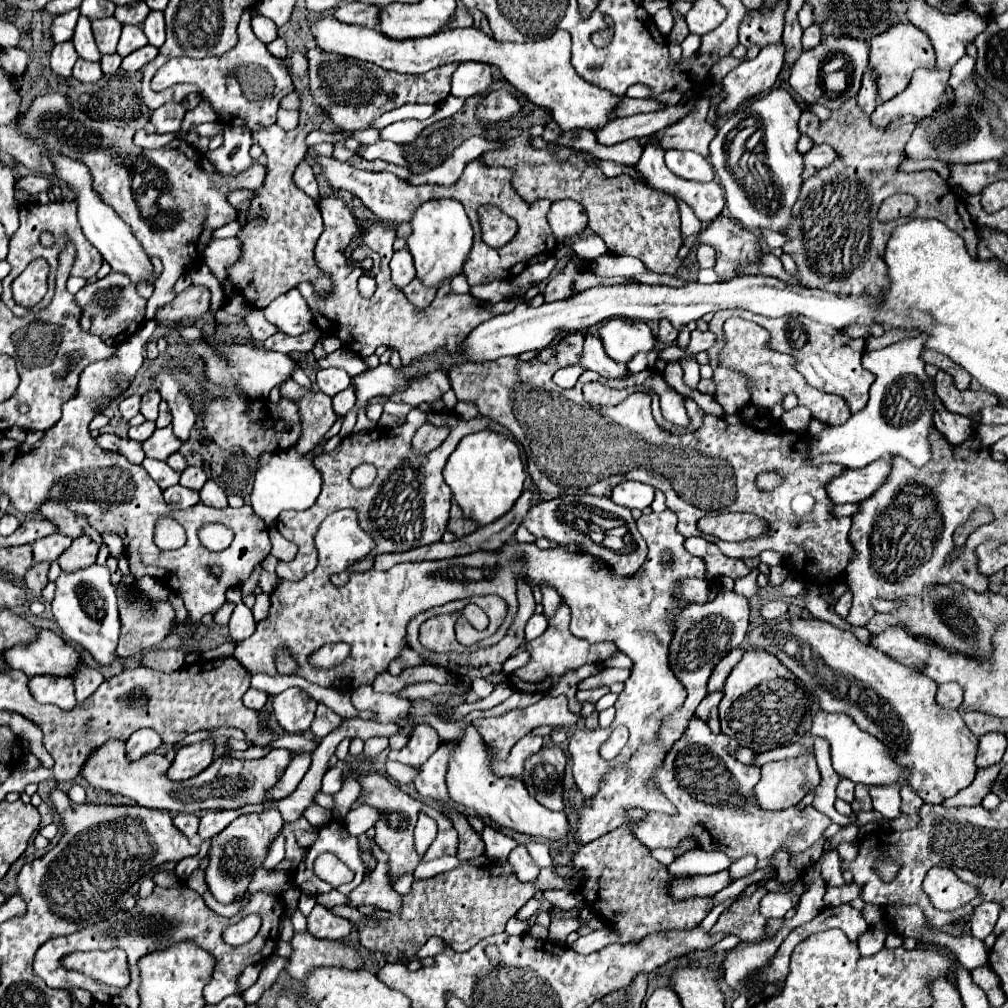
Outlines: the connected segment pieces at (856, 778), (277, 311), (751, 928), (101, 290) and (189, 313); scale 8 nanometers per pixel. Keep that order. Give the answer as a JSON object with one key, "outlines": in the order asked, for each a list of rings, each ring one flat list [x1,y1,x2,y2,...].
{"outlines":[[[818,710,812,716,810,732,812,732,812,736,820,736,830,744,832,766,842,778,848,778,856,784,866,784,866,786,870,786,870,784,898,784,898,786,902,786,906,782,906,770,898,768,898,764,894,764,894,760,890,760,886,746,878,738,860,730,850,716]],[[296,288,286,292,286,298,272,300,264,310,264,314,272,324,284,330,289,336,300,336,310,328,314,328,312,312]],[[758,888,750,898,740,898,734,902,714,924,712,932,724,930,742,938,742,942,760,942,766,936,766,918,758,912,758,902,766,894,764,888]],[[108,274,102,280,96,280,94,284,86,284,78,294,76,294,78,306,92,316,92,328,90,332,106,340,108,344,122,344,128,340,138,328,144,324,144,306,146,300,136,292,136,288,126,280,126,276,118,274]],[[188,286,180,292,172,304,168,304,168,312,158,312,158,324,164,328,176,328,178,322,192,322,206,314,210,308,210,290,204,286]]]}

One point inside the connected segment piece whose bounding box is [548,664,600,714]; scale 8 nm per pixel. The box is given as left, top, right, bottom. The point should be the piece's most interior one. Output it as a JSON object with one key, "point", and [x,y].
{"point":[567,684]}

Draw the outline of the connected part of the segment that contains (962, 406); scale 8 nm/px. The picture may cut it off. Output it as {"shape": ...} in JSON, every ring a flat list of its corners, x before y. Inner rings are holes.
{"shape":[[938,370,934,380,936,380,936,394,940,396,942,404,950,412,968,416,972,412,982,410,984,406,996,406,998,404,998,398,990,392,984,392,984,390,964,390,964,392,960,392,960,390,956,390,952,376,946,374,944,370]]}

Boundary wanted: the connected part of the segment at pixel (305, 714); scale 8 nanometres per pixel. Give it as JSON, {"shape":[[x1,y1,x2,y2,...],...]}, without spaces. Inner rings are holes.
{"shape":[[288,688,272,698,272,712,276,722,288,732,298,734,310,728,318,702,300,688]]}

